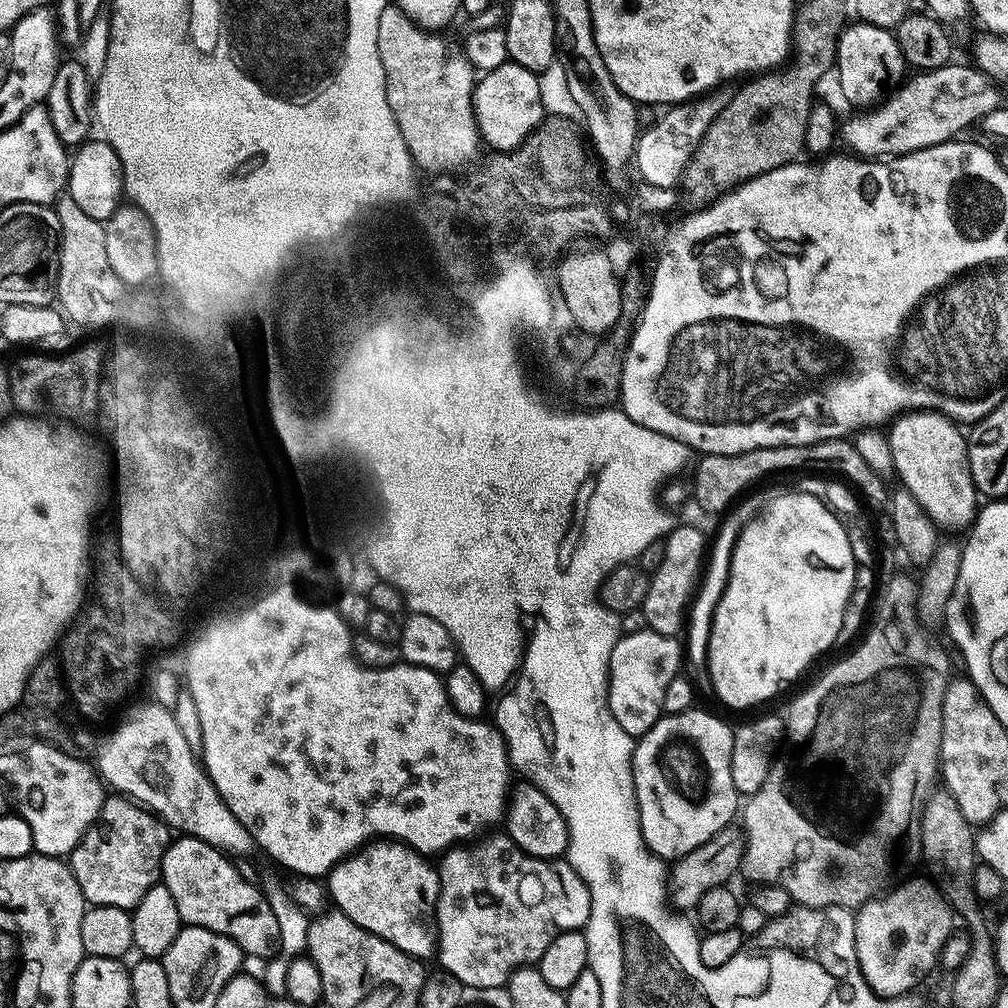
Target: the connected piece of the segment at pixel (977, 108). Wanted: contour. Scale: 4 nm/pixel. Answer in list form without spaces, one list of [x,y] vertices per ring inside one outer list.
[[[949,62],[940,68],[921,71],[909,84],[904,85],[892,97],[889,95],[878,107],[864,111],[866,113],[862,116],[856,116],[845,124],[843,121],[842,138],[844,134],[845,142],[852,147],[849,149],[861,158],[905,156],[957,139],[961,134],[967,133],[964,131],[975,120],[976,123],[983,121],[986,114],[1001,107],[1001,89],[992,92],[997,85],[993,84],[987,74],[971,63],[956,63]]]

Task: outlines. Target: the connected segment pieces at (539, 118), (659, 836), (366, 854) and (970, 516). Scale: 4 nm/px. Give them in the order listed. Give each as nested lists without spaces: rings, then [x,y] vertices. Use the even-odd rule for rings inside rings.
[[[511,62],[483,73],[477,79],[476,89],[472,92],[472,113],[476,116],[476,129],[480,131],[481,141],[487,147],[489,144],[489,149],[508,152],[519,147],[533,131],[540,127],[546,116],[544,100],[540,97],[540,80],[541,77],[535,72],[526,70],[526,66],[518,66]]]
[[[689,710],[673,716],[661,715],[660,720],[646,735],[635,741],[632,749],[632,777],[636,791],[636,805],[640,815],[640,829],[646,846],[665,862],[675,862],[705,844],[714,834],[737,819],[742,797],[730,775],[733,725],[711,716],[708,712]]]
[[[376,838],[363,848],[345,856],[339,864],[332,867],[326,876],[326,892],[337,909],[350,917],[362,930],[370,930],[378,938],[398,946],[408,956],[425,958],[437,951],[436,903],[440,893],[440,873],[427,864],[421,853],[391,838]]]
[[[935,410],[901,415],[891,428],[887,437],[890,450],[894,450],[896,476],[902,488],[917,499],[937,529],[971,529],[978,511],[978,493],[970,474],[965,433],[947,415]]]

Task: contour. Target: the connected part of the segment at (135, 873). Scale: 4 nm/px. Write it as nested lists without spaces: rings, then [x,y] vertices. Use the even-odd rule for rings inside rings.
[[[112,794],[107,797],[100,811],[100,817],[88,828],[80,840],[79,846],[70,853],[70,867],[74,878],[78,878],[78,886],[82,890],[85,901],[95,906],[118,906],[133,909],[146,894],[160,880],[160,867],[164,851],[170,843],[170,829],[154,812],[128,799],[127,796]]]

